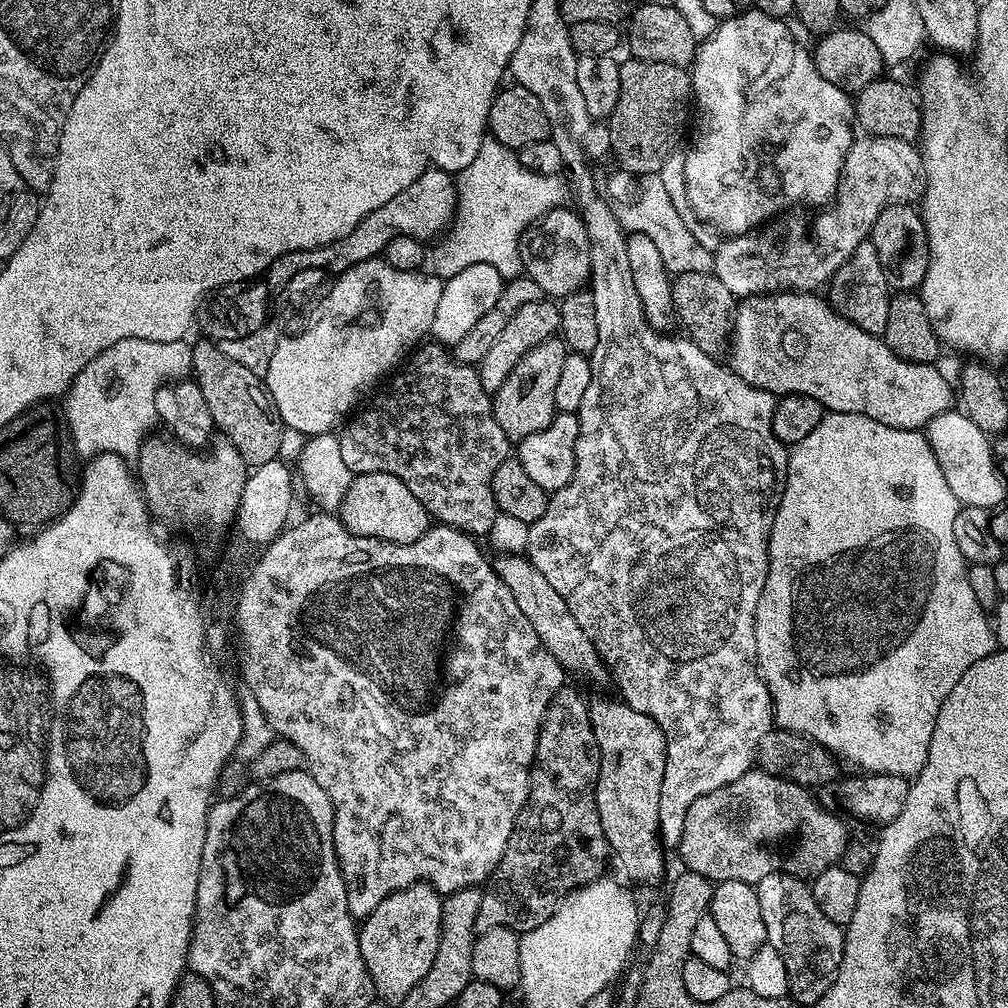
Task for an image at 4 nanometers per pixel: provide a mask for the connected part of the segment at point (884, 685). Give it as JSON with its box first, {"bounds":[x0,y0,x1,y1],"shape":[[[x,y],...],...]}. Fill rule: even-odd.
{"bounds":[754,412,998,778],"shape":[[[828,412],[824,417],[824,421],[816,427],[806,438],[802,438],[802,442],[795,445],[787,453],[786,456],[786,479],[784,481],[784,497],[781,500],[780,509],[776,512],[776,517],[772,523],[772,533],[768,536],[768,579],[766,581],[767,593],[764,602],[758,609],[758,624],[756,631],[756,651],[754,659],[758,665],[758,671],[765,684],[768,685],[768,693],[772,696],[774,705],[774,720],[777,725],[785,732],[794,732],[797,736],[807,737],[811,741],[820,744],[821,747],[828,749],[833,757],[841,760],[849,760],[853,764],[853,769],[863,770],[868,774],[883,774],[885,776],[902,776],[905,778],[915,777],[917,772],[921,772],[928,761],[928,751],[930,750],[930,740],[936,729],[936,719],[940,713],[940,707],[944,705],[944,700],[950,694],[950,690],[954,690],[954,686],[962,678],[962,674],[966,674],[966,670],[970,670],[970,666],[974,666],[974,662],[978,662],[982,658],[986,658],[991,652],[996,651],[998,645],[996,642],[996,633],[992,626],[989,613],[978,602],[978,598],[974,598],[974,590],[970,590],[970,578],[968,577],[968,564],[964,559],[962,550],[958,550],[958,542],[954,538],[954,520],[961,510],[961,503],[956,499],[954,490],[950,490],[950,486],[946,482],[946,474],[942,474],[942,466],[938,462],[938,458],[934,454],[932,447],[928,445],[927,435],[921,434],[916,430],[906,428],[891,428],[882,422],[874,422],[870,418],[863,416],[861,420],[856,420],[856,414],[846,414],[845,412]],[[836,428],[840,428],[840,432],[844,432],[844,436],[880,436],[880,440],[852,440],[852,444],[864,444],[864,448],[868,448],[868,452],[848,452],[848,456],[868,456],[868,464],[860,464],[860,460],[856,460],[856,464],[840,464],[840,472],[848,472],[848,468],[852,468],[852,476],[836,476],[836,472],[832,472],[832,464],[828,464],[828,484],[832,484],[832,488],[812,488],[812,484],[820,484],[820,480],[824,480],[824,472],[816,472],[816,444],[820,444],[820,456],[824,456],[824,444],[832,444],[832,440],[828,440],[828,432],[836,432]],[[836,480],[840,480],[840,484],[844,484],[844,488],[836,488]],[[796,484],[804,484],[804,488],[800,488],[800,492],[804,492],[804,496],[812,496],[812,500],[804,500],[804,504],[808,504],[808,512],[812,512],[812,504],[816,504],[816,516],[808,516],[808,524],[800,524],[800,516],[796,516],[796,496],[800,496],[800,492],[796,492]]]}

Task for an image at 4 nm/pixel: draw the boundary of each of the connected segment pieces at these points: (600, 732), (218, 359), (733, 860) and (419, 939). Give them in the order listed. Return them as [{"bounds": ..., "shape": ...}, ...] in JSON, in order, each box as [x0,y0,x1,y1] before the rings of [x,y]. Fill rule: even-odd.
[{"bounds":[588,700,668,884],"shape":[[[596,700],[588,704],[596,747],[600,753],[596,809],[611,855],[620,859],[625,874],[640,884],[656,884],[664,876],[665,849],[660,839],[658,802],[662,794],[668,747],[654,718],[616,700]],[[626,780],[631,780],[631,790],[627,794]]]},{"bounds":[192,338,285,466],"shape":[[[200,338],[192,344],[192,372],[196,385],[202,390],[202,398],[206,398],[206,406],[210,406],[213,425],[220,428],[229,444],[232,444],[238,454],[249,466],[259,466],[262,464],[271,464],[280,455],[282,446],[282,436],[285,427],[280,422],[280,415],[276,413],[276,406],[272,402],[272,397],[268,395],[268,389],[265,381],[259,376],[251,373],[246,366],[239,362],[234,362],[231,358],[226,358],[219,349],[218,343],[207,338]]]},{"bounds":[678,770,848,886],"shape":[[[749,770],[742,778],[730,782],[718,790],[710,790],[710,794],[702,794],[702,798],[694,798],[694,802],[690,802],[690,810],[686,810],[686,822],[682,826],[682,838],[678,851],[680,851],[680,860],[684,863],[683,867],[687,871],[707,876],[712,882],[733,880],[760,886],[768,876],[783,874],[788,878],[814,878],[828,868],[839,865],[841,863],[840,855],[848,848],[848,832],[844,827],[846,827],[845,821],[835,812],[827,812],[819,799],[807,787],[792,784],[789,780],[777,780],[775,776],[768,775],[764,770]]]},{"bounds":[359,882,441,1006],"shape":[[[423,882],[412,884],[397,892],[390,893],[377,908],[368,915],[368,919],[359,925],[360,953],[364,965],[372,979],[372,991],[375,999],[385,1000],[392,1006],[398,1006],[422,978],[426,978],[426,970],[434,963],[434,954],[438,954],[438,938],[440,937],[440,905],[441,893],[433,890],[432,885]]]}]

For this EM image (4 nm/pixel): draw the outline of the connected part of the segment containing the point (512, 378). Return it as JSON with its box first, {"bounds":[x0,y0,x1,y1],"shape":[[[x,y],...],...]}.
{"bounds":[491,339,569,442],"shape":[[[563,339],[543,340],[530,353],[532,368],[523,363],[514,366],[502,382],[502,386],[491,397],[493,416],[512,442],[524,440],[530,434],[538,434],[538,430],[546,430],[557,414],[554,402],[554,390],[558,387],[558,378],[562,374],[562,362],[569,354]]]}

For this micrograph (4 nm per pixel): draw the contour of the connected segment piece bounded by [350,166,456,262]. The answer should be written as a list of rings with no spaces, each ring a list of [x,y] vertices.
[[[429,166],[413,184],[402,190],[402,194],[394,194],[386,206],[378,206],[378,210],[366,214],[366,218],[350,230],[352,260],[366,262],[377,259],[384,247],[399,236],[413,236],[416,240],[431,242],[440,231],[443,233],[451,225],[455,214],[456,186],[453,177],[440,168]]]

